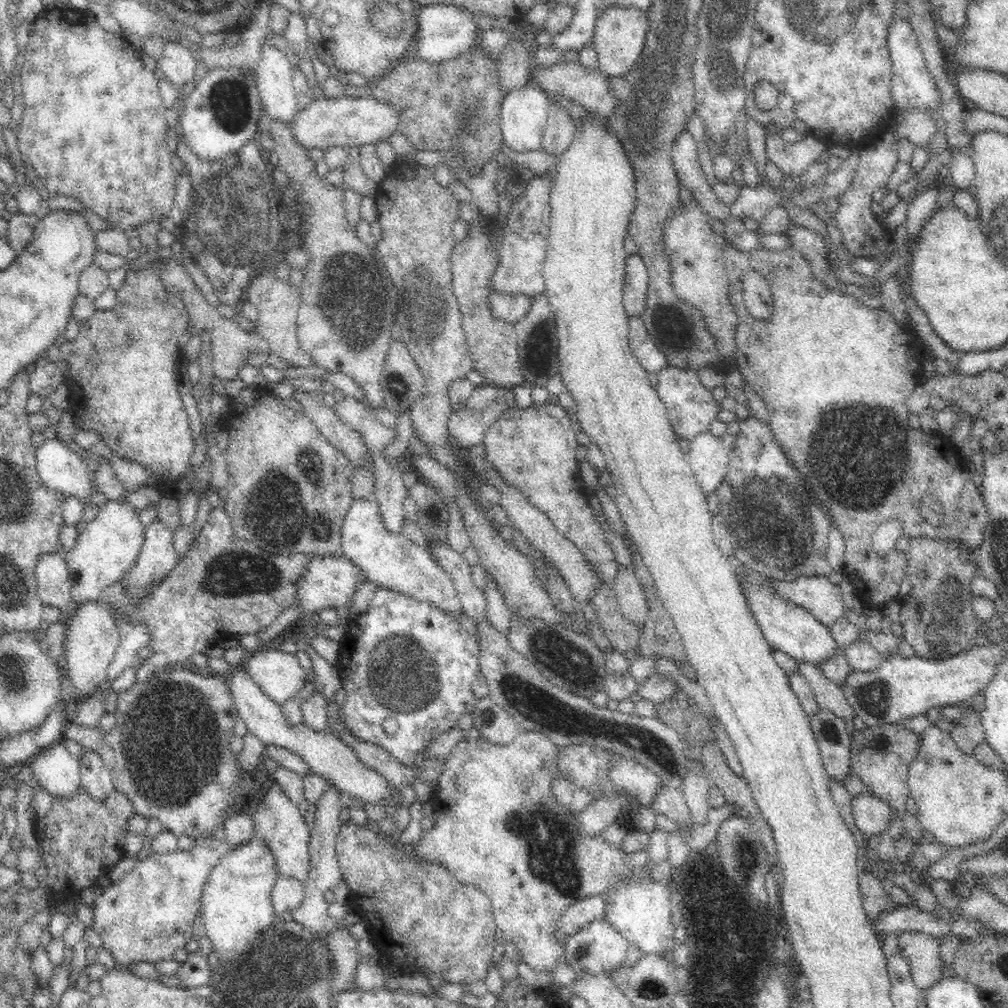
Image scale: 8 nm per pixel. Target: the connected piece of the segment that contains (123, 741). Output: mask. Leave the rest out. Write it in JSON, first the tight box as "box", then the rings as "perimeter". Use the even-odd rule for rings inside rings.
{"box":[61,667,247,841],"perimeter":[[[171,667],[170,669],[159,671],[157,674],[147,679],[136,681],[131,687],[124,691],[119,691],[116,697],[116,711],[114,715],[114,728],[101,736],[97,728],[80,728],[73,724],[68,724],[63,730],[61,740],[75,740],[80,745],[88,747],[96,754],[102,757],[103,763],[111,770],[111,779],[113,782],[113,790],[118,794],[124,795],[132,806],[132,811],[146,821],[158,821],[163,831],[174,834],[174,837],[189,837],[192,840],[200,841],[201,839],[215,838],[214,831],[218,828],[224,828],[226,822],[235,815],[240,815],[243,810],[247,810],[247,796],[242,799],[242,795],[238,795],[241,790],[240,782],[243,780],[244,769],[240,769],[240,761],[238,755],[230,749],[229,742],[234,734],[234,725],[238,718],[237,710],[231,697],[228,685],[224,677],[203,675],[198,672],[192,673],[179,668]]]}

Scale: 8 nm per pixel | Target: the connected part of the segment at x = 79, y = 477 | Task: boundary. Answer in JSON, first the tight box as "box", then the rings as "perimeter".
{"box":[35,439,107,506],"perimeter":[[[46,439],[35,448],[35,465],[38,477],[48,488],[66,497],[74,495],[83,504],[90,498],[99,506],[107,501],[90,487],[94,472],[89,472],[84,461],[58,439]]]}

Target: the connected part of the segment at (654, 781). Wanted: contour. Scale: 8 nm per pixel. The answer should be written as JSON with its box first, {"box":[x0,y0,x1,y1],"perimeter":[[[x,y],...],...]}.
{"box":[610,755,666,809],"perimeter":[[[623,755],[616,762],[612,762],[610,779],[616,783],[616,787],[636,798],[636,804],[648,809],[654,809],[654,798],[660,794],[666,783],[648,767]]]}

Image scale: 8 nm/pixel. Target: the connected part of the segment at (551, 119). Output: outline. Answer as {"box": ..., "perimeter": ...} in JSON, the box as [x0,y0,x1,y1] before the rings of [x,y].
{"box":[541,105,577,158],"perimeter":[[[550,105],[544,136],[541,141],[541,149],[552,158],[559,156],[568,148],[574,130],[577,127],[570,114],[564,113],[559,107]]]}

